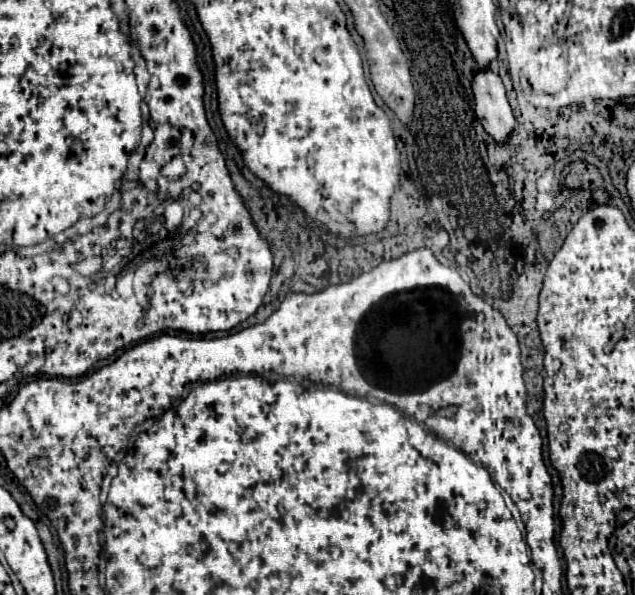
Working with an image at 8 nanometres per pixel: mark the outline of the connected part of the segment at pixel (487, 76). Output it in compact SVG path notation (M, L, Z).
M492 69L478 71L472 81L474 89L474 111L482 127L498 141L504 143L514 129L514 113L508 105L506 89L502 79Z

